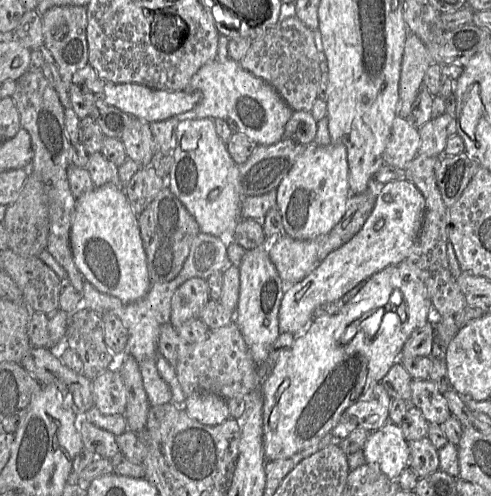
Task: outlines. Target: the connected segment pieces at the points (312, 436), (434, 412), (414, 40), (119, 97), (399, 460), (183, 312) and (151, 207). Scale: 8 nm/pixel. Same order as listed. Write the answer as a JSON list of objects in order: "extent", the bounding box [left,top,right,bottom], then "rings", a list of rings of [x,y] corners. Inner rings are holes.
[{"extent":[261,264,432,461],"rings":[[[394,264],[390,265],[380,272],[376,273],[372,277],[366,280],[365,285],[359,290],[359,292],[348,301],[342,309],[333,315],[324,315],[316,317],[312,320],[307,330],[303,330],[300,333],[296,333],[295,340],[292,347],[287,351],[283,352],[279,357],[275,365],[272,367],[271,371],[267,375],[266,379],[263,381],[261,386],[261,391],[263,395],[263,406],[262,406],[262,428],[263,428],[263,445],[264,445],[264,455],[267,461],[282,460],[292,457],[294,454],[305,450],[312,445],[318,443],[323,437],[329,434],[332,429],[339,423],[344,412],[357,403],[361,396],[369,390],[375,384],[381,383],[381,380],[389,372],[391,367],[398,362],[401,353],[403,352],[403,347],[408,338],[412,333],[418,329],[430,323],[429,312],[432,307],[432,302],[428,294],[427,288],[422,280],[419,279],[414,270],[410,269],[408,264]],[[395,290],[399,290],[402,294],[402,304],[404,305],[406,311],[406,320],[401,321],[398,313],[394,310],[387,310],[387,305],[390,304],[391,295]],[[372,310],[386,310],[380,323],[379,330],[373,337],[368,337],[366,333],[361,329],[361,322],[368,317],[368,312]]]},{"extent":[410,379,451,424],"rings":[[[411,379],[410,405],[420,410],[428,424],[442,424],[451,413],[444,396],[439,392],[436,385],[430,379]]]},{"extent":[397,33,431,119],"rings":[[[408,33],[400,67],[397,116],[405,119],[410,117],[417,91],[431,64],[426,45],[415,34]]]},{"extent":[102,82,201,123],"rings":[[[106,82],[102,95],[109,106],[113,106],[131,117],[147,123],[166,120],[178,114],[188,112],[201,100],[200,91],[158,90],[136,83]]]},{"extent":[362,421,409,480],"rings":[[[389,421],[379,430],[369,433],[362,451],[366,463],[378,464],[380,471],[391,480],[396,480],[409,465],[409,448],[401,427]]]},{"extent":[169,278,209,328],"rings":[[[190,278],[177,288],[171,298],[169,324],[177,328],[191,319],[198,318],[209,300],[207,281],[202,278]]]},{"extent":[137,185,200,281],"rings":[[[166,185],[137,218],[150,281],[173,280],[189,255],[192,241],[200,233],[198,223]]]}]

